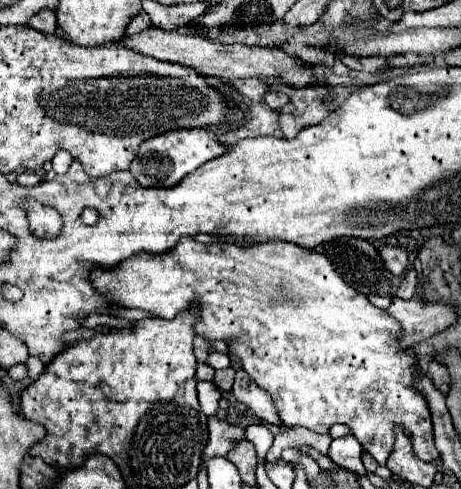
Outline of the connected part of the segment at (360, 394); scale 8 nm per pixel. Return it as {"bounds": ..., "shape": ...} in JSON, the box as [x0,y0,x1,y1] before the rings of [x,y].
{"bounds":[91,236,439,466],"shape":[[[185,236],[169,252],[157,256],[141,252],[109,270],[93,268],[91,284],[117,306],[139,308],[161,318],[175,318],[187,310],[191,302],[197,302],[201,320],[195,332],[207,340],[219,338],[227,342],[229,356],[237,356],[251,380],[267,390],[281,424],[287,428],[303,426],[315,434],[325,434],[333,424],[347,424],[363,450],[367,450],[379,466],[385,466],[393,450],[393,428],[401,424],[411,434],[413,450],[423,462],[435,462],[439,458],[433,444],[429,408],[421,394],[411,390],[417,356],[413,350],[405,352],[399,348],[397,320],[373,306],[365,294],[347,286],[323,254],[283,240],[237,246],[229,242],[201,244]]]}

